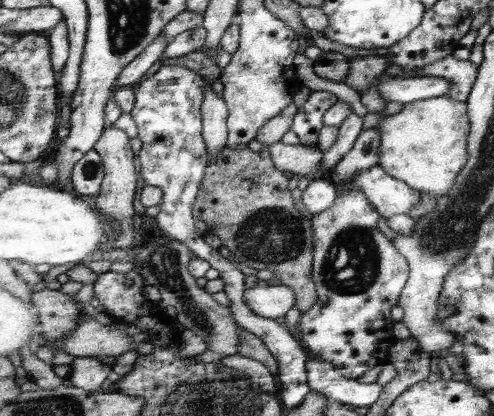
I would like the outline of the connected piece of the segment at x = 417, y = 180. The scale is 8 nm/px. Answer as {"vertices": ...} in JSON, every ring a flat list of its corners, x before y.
{"vertices":[[449,96,406,103,396,114,385,116,378,124,380,161,378,165,390,176,405,182,421,194,448,195,458,173,469,160,468,139,471,122,466,101]]}

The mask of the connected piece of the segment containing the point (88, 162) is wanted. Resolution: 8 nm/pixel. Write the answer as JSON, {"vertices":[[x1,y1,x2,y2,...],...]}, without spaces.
{"vertices":[[96,149,86,152,86,155,77,164,71,174,71,189,80,196,95,195,100,193,105,172,100,155]]}

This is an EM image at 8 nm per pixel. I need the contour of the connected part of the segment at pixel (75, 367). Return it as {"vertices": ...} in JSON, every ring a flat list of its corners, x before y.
{"vertices":[[76,357,70,366,67,382,85,392,101,390,104,381,113,379,112,365,108,366,94,357]]}

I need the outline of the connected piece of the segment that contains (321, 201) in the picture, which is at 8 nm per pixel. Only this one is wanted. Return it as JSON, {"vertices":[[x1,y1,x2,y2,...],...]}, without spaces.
{"vertices":[[311,178,306,190,302,194,302,204,311,215,316,215,334,206,334,200,339,194,338,185,332,178]]}

